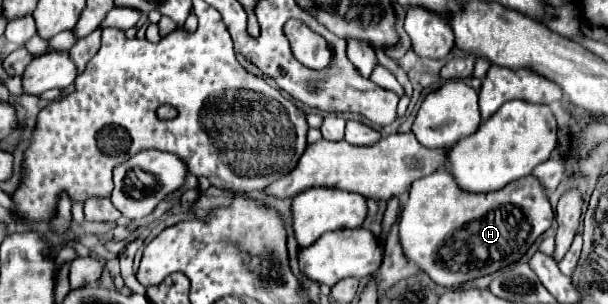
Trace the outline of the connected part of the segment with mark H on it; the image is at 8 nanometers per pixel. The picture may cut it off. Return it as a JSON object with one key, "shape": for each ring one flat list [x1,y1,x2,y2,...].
{"shape":[[437,170,411,184,409,198,401,208,399,242,405,258,429,274,435,284,461,288,465,282,521,260,551,222,553,208,533,176,511,182,503,190,473,194,455,186,447,170]]}

